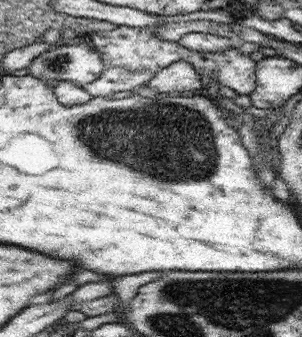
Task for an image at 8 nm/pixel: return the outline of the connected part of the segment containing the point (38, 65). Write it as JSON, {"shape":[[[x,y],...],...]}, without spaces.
{"shape":[[[89,39],[79,45],[53,46],[35,57],[27,67],[31,76],[47,84],[69,81],[79,87],[97,80],[104,69],[104,61]]]}

